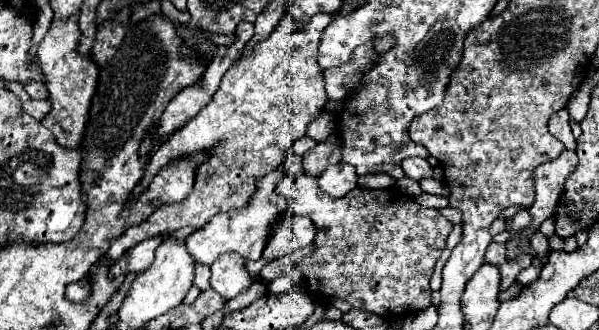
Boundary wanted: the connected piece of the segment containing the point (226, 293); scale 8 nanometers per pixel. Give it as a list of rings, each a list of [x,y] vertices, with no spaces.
[[[236,252],[220,254],[210,270],[210,286],[226,300],[232,300],[252,284],[252,276],[244,266],[244,258],[240,258],[240,254]]]

